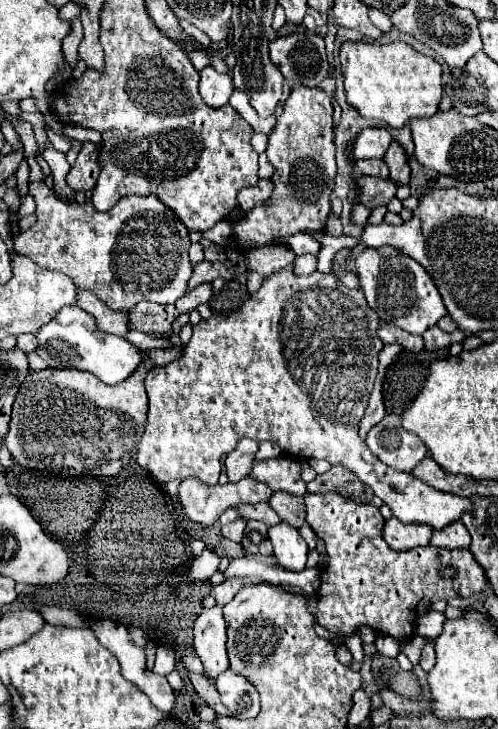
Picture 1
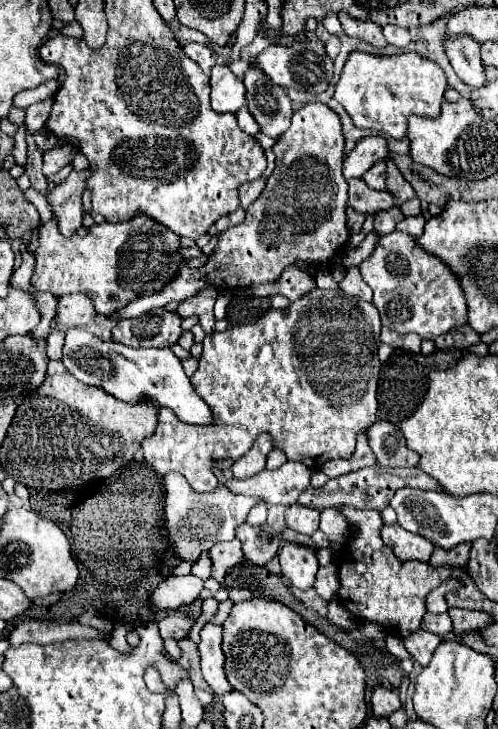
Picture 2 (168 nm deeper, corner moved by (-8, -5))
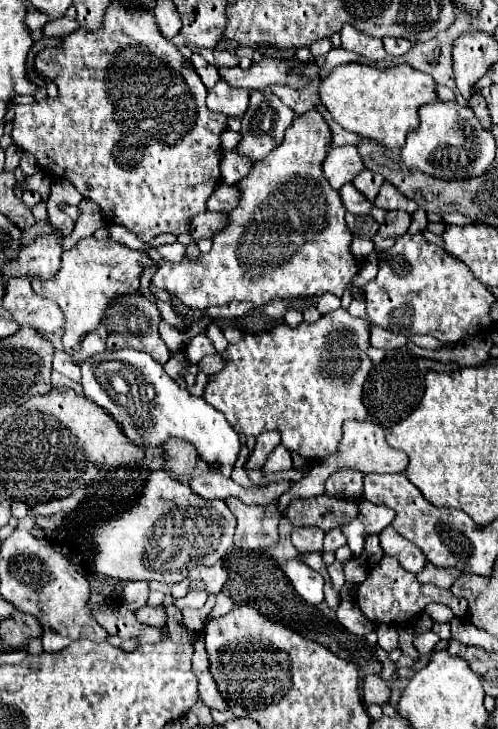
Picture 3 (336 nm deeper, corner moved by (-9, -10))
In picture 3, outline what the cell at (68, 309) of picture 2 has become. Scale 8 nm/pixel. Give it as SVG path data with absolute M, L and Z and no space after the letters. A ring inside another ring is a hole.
M27 275L7 279L3 307L13 313L15 321L31 325L43 333L55 333L63 329L63 311L59 311L59 305L51 303L51 299L35 295L30 284Z

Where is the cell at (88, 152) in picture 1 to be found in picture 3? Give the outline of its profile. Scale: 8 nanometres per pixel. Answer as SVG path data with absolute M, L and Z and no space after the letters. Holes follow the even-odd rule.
M51 225L49 233L37 235L31 245L23 247L15 261L9 263L9 269L3 269L3 275L7 277L19 277L19 275L41 275L43 279L49 279L59 271L61 263L61 241L63 233Z

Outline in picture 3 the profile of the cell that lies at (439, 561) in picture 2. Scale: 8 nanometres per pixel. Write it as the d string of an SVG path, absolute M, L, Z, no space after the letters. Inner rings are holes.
M427 563L423 567L423 571L417 573L417 579L421 583L431 583L431 585L437 585L441 589L449 589L457 581L459 575L461 573L455 571L453 567L435 567L433 563Z

